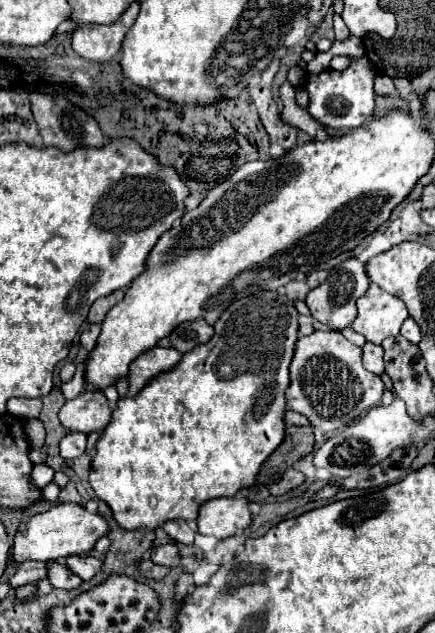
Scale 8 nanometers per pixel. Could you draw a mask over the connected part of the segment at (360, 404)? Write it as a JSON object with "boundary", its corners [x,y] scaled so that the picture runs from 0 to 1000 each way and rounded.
{"boundary":[[[724,521],[710,531],[687,531],[664,578],[664,597],[669,603],[655,616],[660,645],[706,657],[720,679],[779,679],[816,667],[839,648],[876,638],[876,597],[834,581],[830,550],[802,540],[784,524]]]}

